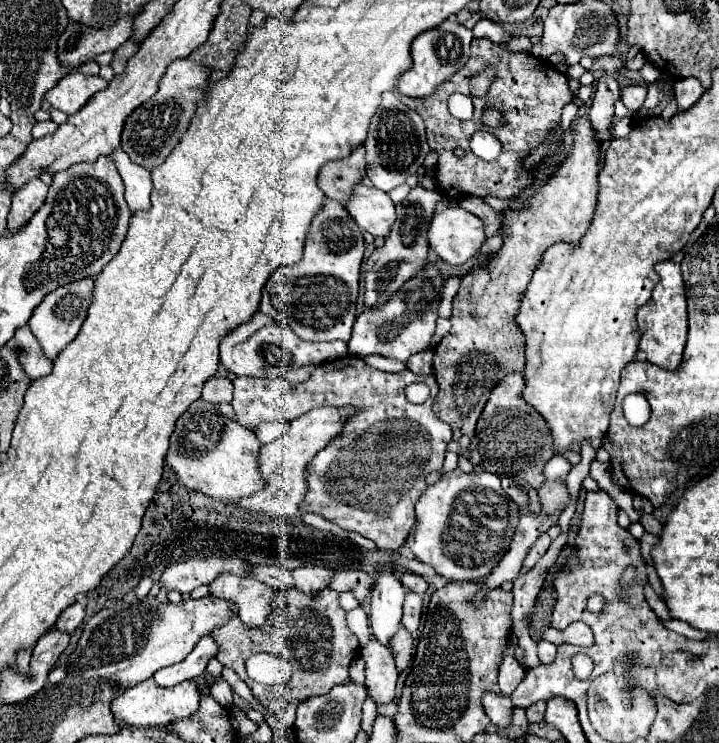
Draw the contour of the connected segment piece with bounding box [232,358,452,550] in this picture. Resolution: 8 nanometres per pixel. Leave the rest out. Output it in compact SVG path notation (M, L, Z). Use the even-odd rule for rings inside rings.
M358 358L356 364L352 362L330 362L320 364L314 368L310 378L300 384L292 384L286 378L254 378L254 376L238 376L234 378L234 400L232 408L236 412L238 424L250 430L256 430L262 422L282 422L294 420L304 412L320 406L334 406L334 408L354 408L356 412L348 416L342 424L342 432L332 438L332 442L318 452L312 462L308 464L306 472L306 496L300 502L302 508L310 504L310 512L326 518L328 522L340 526L348 532L358 532L364 538L372 540L380 550L398 550L416 522L414 504L418 496L426 490L426 476L430 472L442 470L442 462L446 456L446 444L452 440L452 428L442 422L434 410L432 402L438 394L438 384L432 374L414 374L412 370L402 370L398 374L376 370L364 364ZM412 382L424 382L430 388L430 398L424 404L410 404L404 396L404 388Z

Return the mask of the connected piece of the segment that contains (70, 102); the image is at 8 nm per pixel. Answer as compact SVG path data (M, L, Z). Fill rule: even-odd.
M76 70L58 80L56 86L44 94L44 98L52 104L52 108L58 108L70 116L78 112L96 92L104 90L106 86L108 82L100 76L86 76Z

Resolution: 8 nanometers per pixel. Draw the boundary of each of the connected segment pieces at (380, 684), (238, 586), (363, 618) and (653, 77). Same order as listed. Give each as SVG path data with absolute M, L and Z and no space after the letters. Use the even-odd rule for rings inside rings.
M374 636L360 648L360 656L366 662L366 688L376 704L386 704L394 700L394 688L398 680L398 670L390 648L380 644Z
M234 574L218 576L210 586L210 594L226 596L238 606L238 616L248 628L258 628L266 622L272 602L286 604L286 598L278 596L270 586L252 578L240 578Z
M358 606L354 610L350 610L346 614L346 622L348 622L348 628L358 636L360 644L364 644L368 638L370 638L370 626L368 626L368 616L366 612Z
M647 61L641 69L641 76L647 83L653 83L661 76L661 72L654 64Z

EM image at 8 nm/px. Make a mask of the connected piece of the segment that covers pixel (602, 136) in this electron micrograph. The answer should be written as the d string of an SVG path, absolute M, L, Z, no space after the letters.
M598 80L596 84L596 94L592 98L592 106L590 106L590 120L592 126L596 130L596 136L600 142L606 142L612 138L610 128L616 120L614 116L614 102L620 96L620 88L616 80Z

